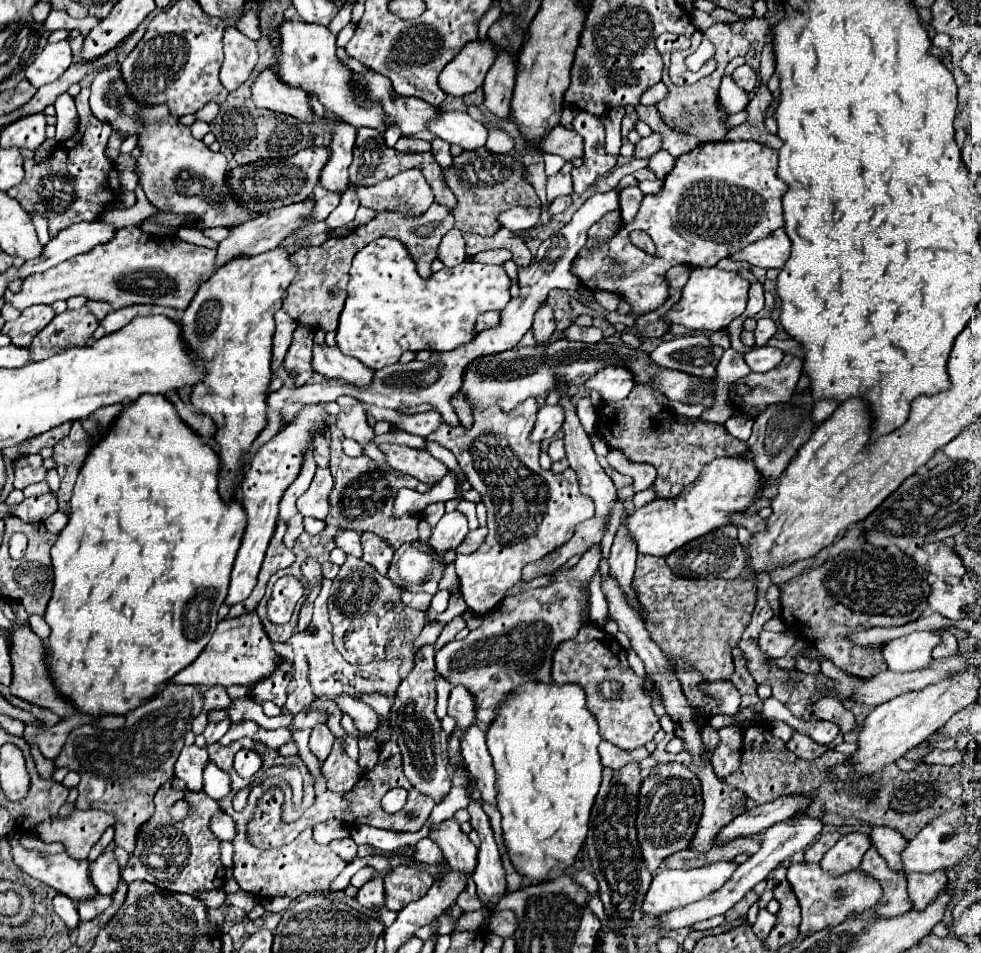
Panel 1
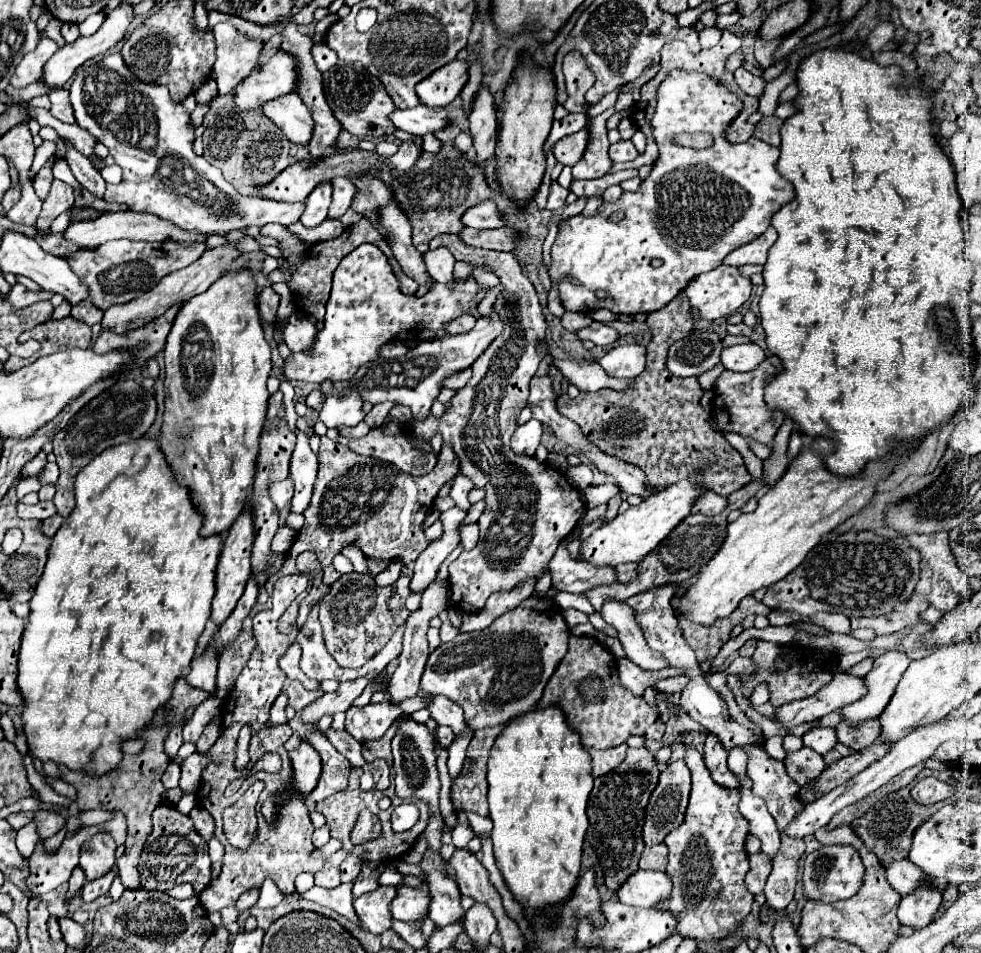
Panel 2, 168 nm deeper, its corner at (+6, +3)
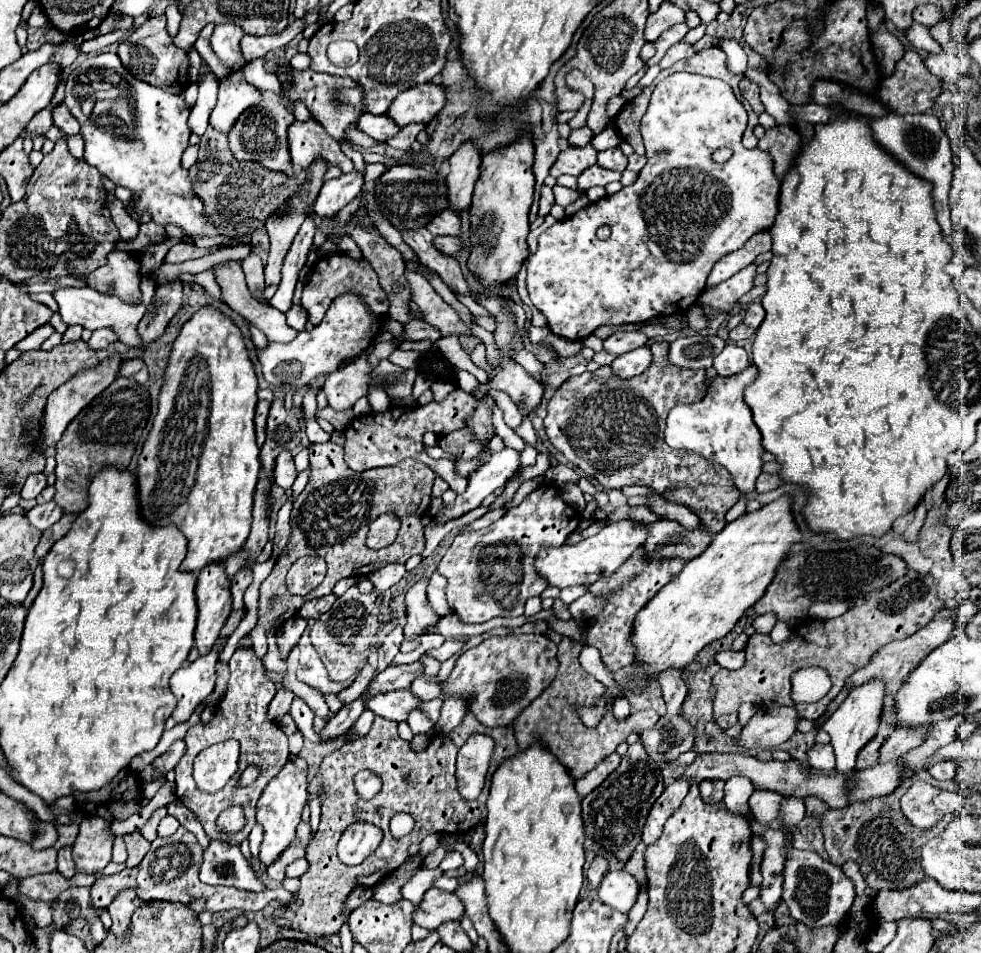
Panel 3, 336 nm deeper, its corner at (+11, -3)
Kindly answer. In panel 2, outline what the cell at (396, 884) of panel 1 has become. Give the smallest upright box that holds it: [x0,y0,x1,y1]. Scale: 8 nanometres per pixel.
[391,883,429,923]

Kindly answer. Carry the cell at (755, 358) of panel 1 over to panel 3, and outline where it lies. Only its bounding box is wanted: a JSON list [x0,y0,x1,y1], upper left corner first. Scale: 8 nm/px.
[714,343,750,377]

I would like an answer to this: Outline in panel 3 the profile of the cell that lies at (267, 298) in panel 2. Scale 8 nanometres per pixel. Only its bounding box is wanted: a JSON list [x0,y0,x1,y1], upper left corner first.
[242,253,264,299]

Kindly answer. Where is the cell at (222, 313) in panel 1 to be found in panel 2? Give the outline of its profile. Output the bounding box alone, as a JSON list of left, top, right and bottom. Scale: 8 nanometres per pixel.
[159,271,271,537]

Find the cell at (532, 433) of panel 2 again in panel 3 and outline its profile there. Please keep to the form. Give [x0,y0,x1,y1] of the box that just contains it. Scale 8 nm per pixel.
[438,447,520,521]

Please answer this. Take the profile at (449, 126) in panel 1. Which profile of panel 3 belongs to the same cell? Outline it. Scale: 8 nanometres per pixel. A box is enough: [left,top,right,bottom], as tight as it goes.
[358,113,400,141]

